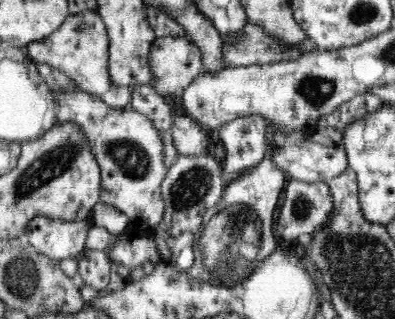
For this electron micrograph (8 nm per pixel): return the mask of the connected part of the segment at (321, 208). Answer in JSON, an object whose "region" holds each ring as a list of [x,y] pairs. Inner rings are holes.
{"region":[[[286,181],[286,196],[275,222],[286,239],[303,239],[312,234],[332,212],[331,187],[326,182]]]}

